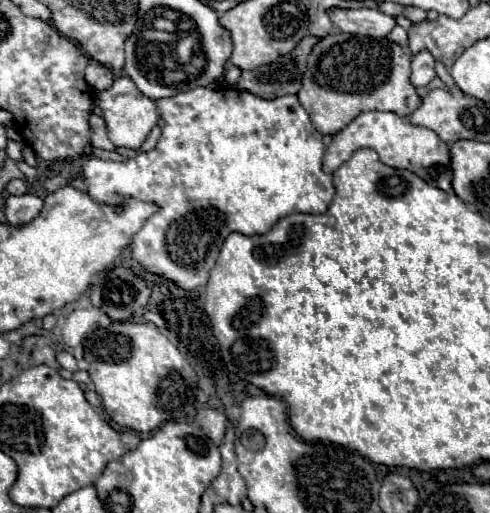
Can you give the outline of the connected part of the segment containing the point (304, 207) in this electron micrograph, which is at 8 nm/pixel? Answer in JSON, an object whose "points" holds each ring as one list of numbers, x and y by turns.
{"points":[[194,88,172,98,156,100,156,108,158,116,166,120,166,124,154,150,142,152,124,162,100,160,90,154,84,162,84,184,92,200,120,204,124,196,134,196,160,206,130,244,132,258,148,272,158,272,184,290,204,286,218,250,230,232,252,236,268,232,276,220,292,212,324,214,328,210,336,188,332,184,332,174,322,170,326,146,322,134,314,128,308,112,298,102,298,96,264,100,234,88]]}

